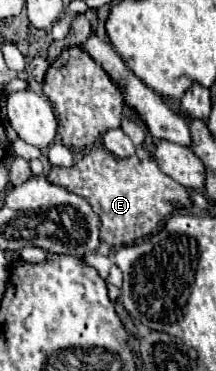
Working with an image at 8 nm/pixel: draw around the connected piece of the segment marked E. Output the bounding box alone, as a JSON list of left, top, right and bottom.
[47,147,191,247]

